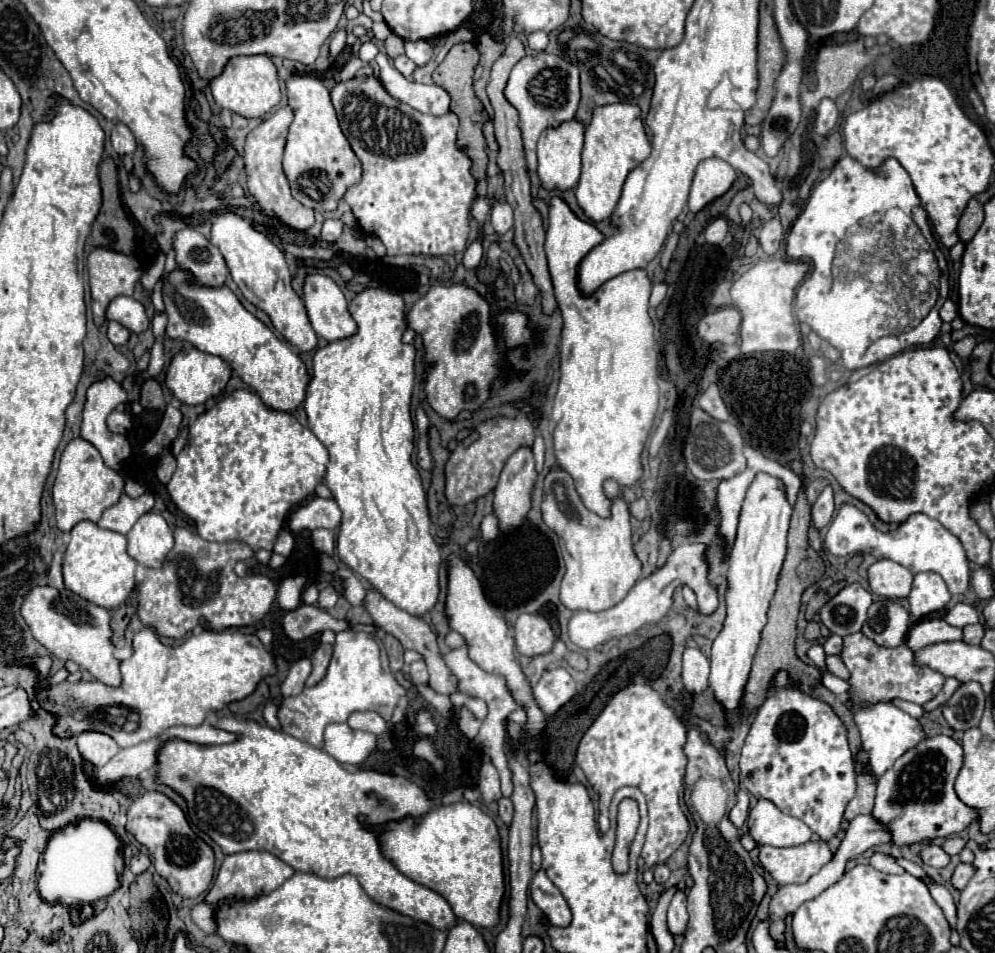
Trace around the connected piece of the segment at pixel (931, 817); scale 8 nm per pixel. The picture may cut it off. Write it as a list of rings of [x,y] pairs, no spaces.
[[[939,734],[923,738],[879,778],[873,816],[891,830],[895,846],[947,838],[963,832],[973,820],[977,820],[977,810],[965,806],[953,790],[961,766],[961,744],[951,736]]]

